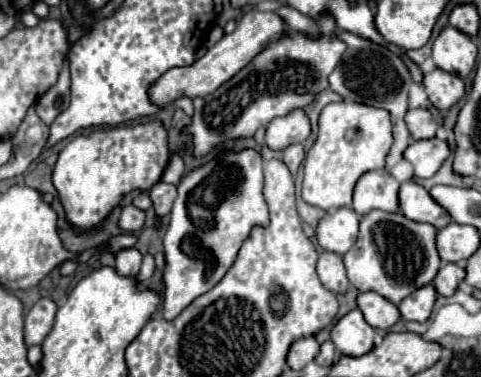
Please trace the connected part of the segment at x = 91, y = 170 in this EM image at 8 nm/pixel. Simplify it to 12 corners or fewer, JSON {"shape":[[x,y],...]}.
{"shape":[[160,120],[74,136],[54,186],[68,220],[100,222],[170,160]]}

